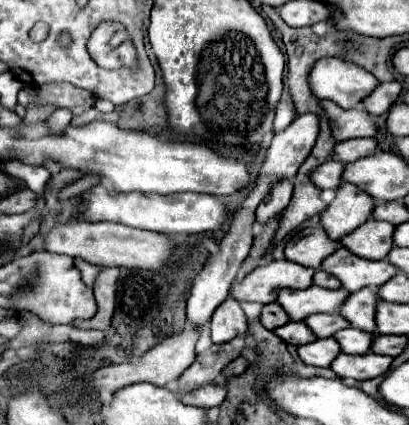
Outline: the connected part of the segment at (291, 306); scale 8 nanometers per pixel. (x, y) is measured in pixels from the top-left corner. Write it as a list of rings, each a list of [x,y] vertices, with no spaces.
[[[311,285],[307,289],[281,289],[277,301],[293,321],[303,321],[313,313],[337,313],[347,295],[343,287],[331,291]]]

